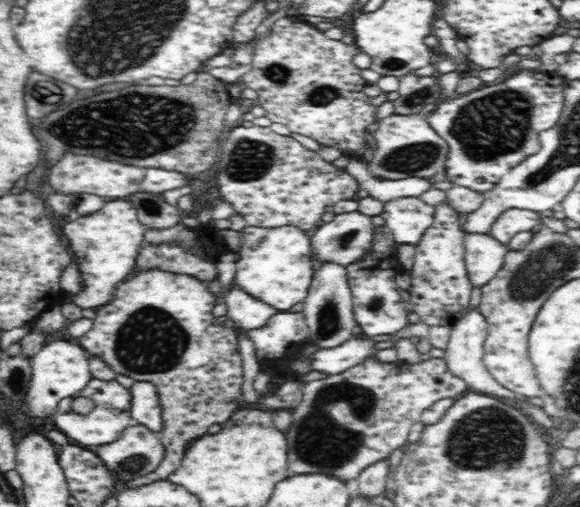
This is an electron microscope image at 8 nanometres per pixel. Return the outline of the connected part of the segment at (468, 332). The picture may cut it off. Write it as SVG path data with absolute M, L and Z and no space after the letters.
M467 311L464 317L456 321L453 326L452 335L449 340L448 347L445 349L443 360L447 362L447 367L452 373L460 378L460 380L467 382L467 389L472 389L476 393L487 394L500 398L500 396L510 396L510 398L518 398L514 392L501 386L490 371L485 366L485 340L488 334L488 322L480 315L479 311Z

